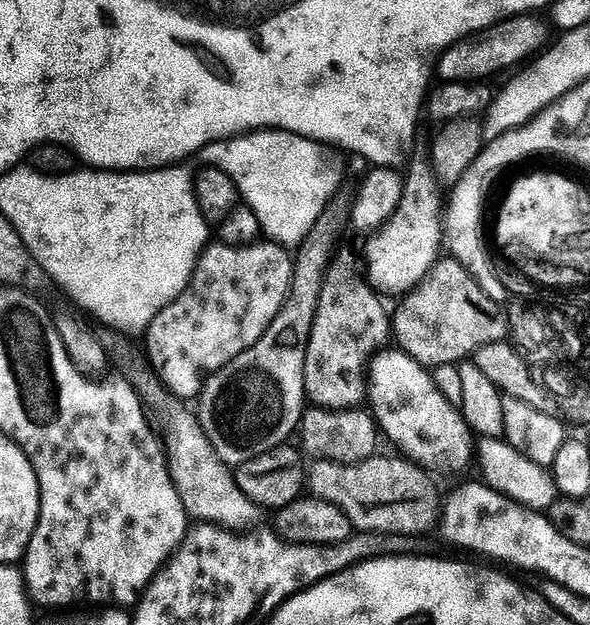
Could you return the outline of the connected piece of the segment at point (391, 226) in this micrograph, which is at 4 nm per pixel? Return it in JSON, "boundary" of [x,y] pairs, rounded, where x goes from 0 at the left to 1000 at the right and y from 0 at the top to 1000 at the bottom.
{"boundary":[[[727,245],[705,248],[695,274],[686,274],[685,283],[688,288],[685,314],[678,320],[671,339],[664,339],[661,350],[642,368],[632,370],[622,379],[627,382],[620,387],[617,438],[627,458],[647,474],[654,474],[654,470],[686,474],[705,464],[720,445],[729,443],[732,434],[741,427],[736,424],[742,419],[742,405],[753,400],[753,298],[742,290],[742,278],[736,274],[731,248]]]}

